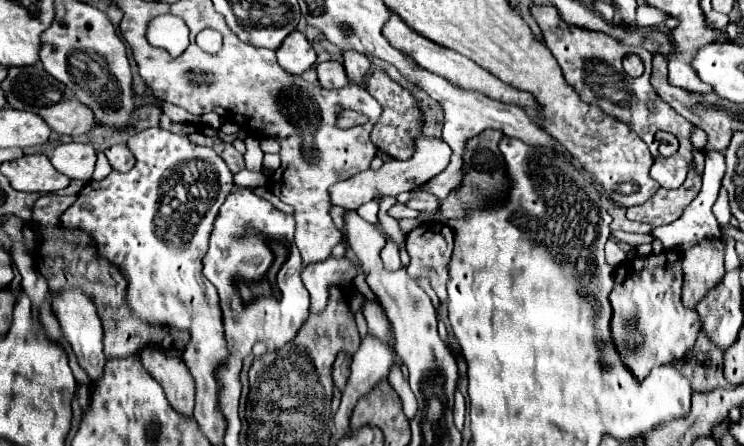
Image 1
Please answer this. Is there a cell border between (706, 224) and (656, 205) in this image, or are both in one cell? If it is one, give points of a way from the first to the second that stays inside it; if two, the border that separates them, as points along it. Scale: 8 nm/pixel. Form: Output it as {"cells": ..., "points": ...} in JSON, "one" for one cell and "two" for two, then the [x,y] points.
{"cells":"two","points":[[654,228],[671,224],[671,222],[675,222],[677,218],[681,217],[685,208],[699,195],[702,178]]}

